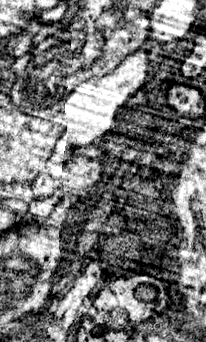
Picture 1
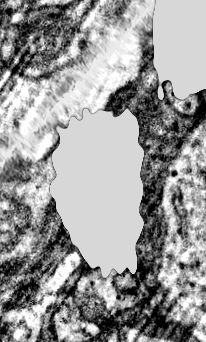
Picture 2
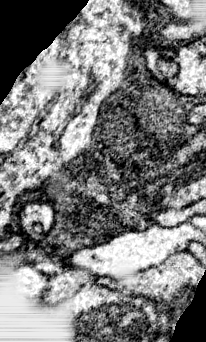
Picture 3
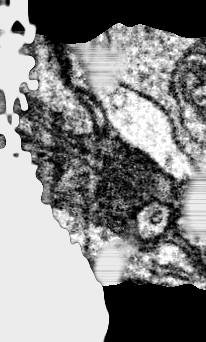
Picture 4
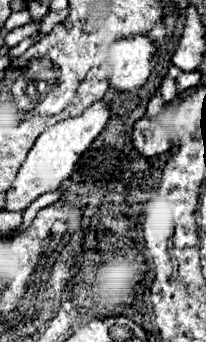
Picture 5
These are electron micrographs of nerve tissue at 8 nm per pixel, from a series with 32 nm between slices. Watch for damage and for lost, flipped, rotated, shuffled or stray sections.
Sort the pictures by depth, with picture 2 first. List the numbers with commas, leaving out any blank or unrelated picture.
2, 1, 4, 5, 3

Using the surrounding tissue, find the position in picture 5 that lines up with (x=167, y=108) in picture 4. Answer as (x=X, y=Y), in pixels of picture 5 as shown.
(x=41, y=129)

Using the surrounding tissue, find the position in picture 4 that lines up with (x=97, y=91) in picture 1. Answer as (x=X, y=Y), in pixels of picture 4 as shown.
(x=161, y=136)

